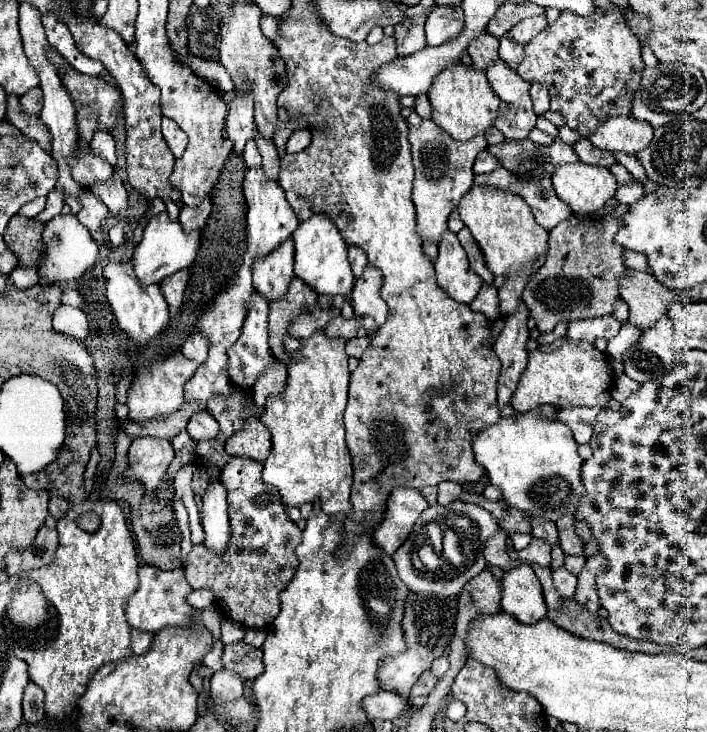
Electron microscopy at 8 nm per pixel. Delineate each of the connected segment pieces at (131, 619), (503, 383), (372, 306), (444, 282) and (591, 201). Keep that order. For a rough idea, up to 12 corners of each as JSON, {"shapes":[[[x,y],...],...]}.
{"shapes":[[[138,568],[126,606],[132,628],[190,626],[184,570]],[[524,302],[494,344],[502,362],[498,408],[510,404],[528,362]],[[366,266],[350,294],[356,316],[384,324],[388,306],[380,296],[382,272]],[[446,232],[434,262],[438,286],[470,304],[482,280],[456,234]],[[564,164],[554,192],[574,214],[600,210],[616,192],[608,168]]]}

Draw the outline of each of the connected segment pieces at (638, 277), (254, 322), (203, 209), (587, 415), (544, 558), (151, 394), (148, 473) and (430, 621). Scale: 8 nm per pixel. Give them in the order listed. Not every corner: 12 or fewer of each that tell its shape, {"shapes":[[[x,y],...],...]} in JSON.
{"shapes":[[[628,270],[620,298],[640,330],[668,316],[688,296],[668,290],[652,274]],[[252,294],[242,334],[228,350],[238,390],[272,368],[268,302]],[[206,198],[196,208],[180,210],[180,224],[186,232],[202,230],[210,214]],[[562,408],[564,422],[578,444],[592,438],[600,408]],[[534,538],[518,560],[548,566],[550,544]],[[180,352],[136,372],[132,422],[180,410],[198,364]],[[136,438],[124,474],[156,492],[174,450],[168,440]],[[410,592],[408,650],[382,662],[380,684],[408,698],[454,636],[456,600]]]}

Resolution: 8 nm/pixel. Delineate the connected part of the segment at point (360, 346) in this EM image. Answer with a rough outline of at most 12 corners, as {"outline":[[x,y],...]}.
{"outline":[[370,338],[346,342],[346,354],[360,358]]}

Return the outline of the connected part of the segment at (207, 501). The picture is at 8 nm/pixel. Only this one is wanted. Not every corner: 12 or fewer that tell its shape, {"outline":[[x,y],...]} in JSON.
{"outline":[[212,480],[202,498],[204,546],[224,554],[230,540],[226,490]]}

